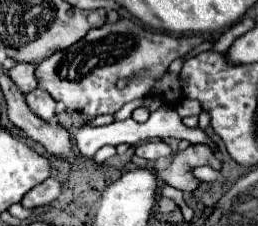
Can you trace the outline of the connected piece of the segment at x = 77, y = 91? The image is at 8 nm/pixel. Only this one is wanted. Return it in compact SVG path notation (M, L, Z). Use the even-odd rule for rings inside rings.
M129 19L117 23L105 23L101 29L91 29L81 41L69 49L57 51L37 65L39 87L45 89L55 101L61 101L67 109L75 109L89 119L115 113L125 103L145 97L155 81L167 73L171 61L185 57L197 45L203 43L201 35L173 37L153 29L145 29ZM127 79L123 89L117 89L117 81Z

